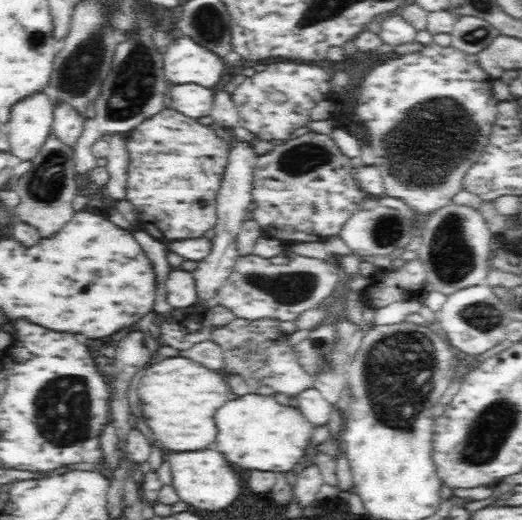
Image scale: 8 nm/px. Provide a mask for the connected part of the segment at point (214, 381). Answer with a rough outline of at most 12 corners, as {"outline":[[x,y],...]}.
{"outline":[[186,358],[138,382],[142,416],[164,451],[204,450],[212,414],[236,398]]}

